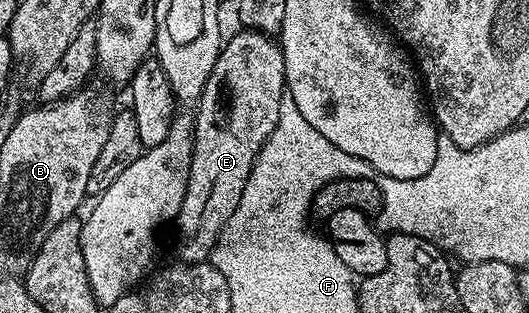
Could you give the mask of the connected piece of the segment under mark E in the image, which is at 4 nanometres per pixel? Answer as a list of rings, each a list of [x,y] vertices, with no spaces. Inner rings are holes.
[[[239,29],[231,40],[224,42],[219,49],[217,65],[205,81],[205,89],[195,108],[195,134],[193,136],[193,157],[189,165],[188,187],[181,202],[180,211],[176,213],[175,251],[184,263],[205,263],[210,260],[215,243],[224,225],[229,221],[241,193],[245,193],[245,181],[255,164],[255,158],[265,141],[273,133],[279,120],[281,101],[285,98],[287,82],[285,81],[285,61],[283,48],[272,36],[262,35],[260,31]]]

